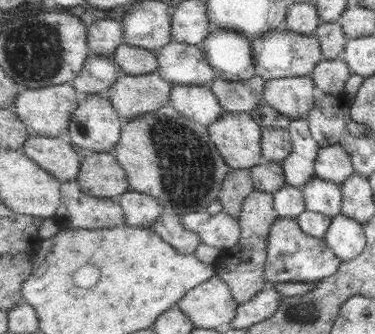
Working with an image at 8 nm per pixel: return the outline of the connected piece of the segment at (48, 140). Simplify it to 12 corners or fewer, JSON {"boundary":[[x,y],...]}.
{"boundary":[[33,135],[21,150],[62,183],[82,160],[65,138]]}

